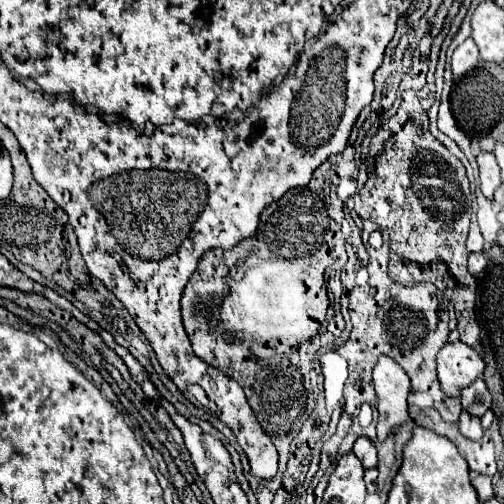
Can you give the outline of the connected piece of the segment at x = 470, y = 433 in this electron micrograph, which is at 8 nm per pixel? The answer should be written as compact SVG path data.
M463 411L461 417L459 417L459 429L469 439L481 439L483 433L485 433L483 427L481 427L481 419L471 415L471 413L467 413L467 411Z

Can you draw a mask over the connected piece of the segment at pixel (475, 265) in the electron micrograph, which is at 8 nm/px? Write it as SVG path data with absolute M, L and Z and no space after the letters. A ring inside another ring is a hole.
M471 253L469 255L469 273L471 275L481 273L485 269L485 265L487 265L487 259L485 259L483 253Z

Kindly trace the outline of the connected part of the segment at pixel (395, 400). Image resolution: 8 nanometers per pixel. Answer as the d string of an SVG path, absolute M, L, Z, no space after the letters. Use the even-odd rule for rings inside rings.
M381 355L373 367L373 383L379 411L377 437L383 441L395 427L409 421L407 397L411 393L411 381L399 363Z

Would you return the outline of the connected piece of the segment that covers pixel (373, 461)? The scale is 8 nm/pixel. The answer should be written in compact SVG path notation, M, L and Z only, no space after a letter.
M359 437L353 445L353 453L359 457L359 461L365 469L377 465L377 449L369 437Z

